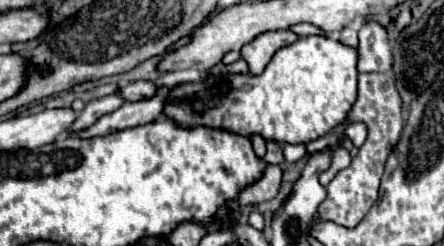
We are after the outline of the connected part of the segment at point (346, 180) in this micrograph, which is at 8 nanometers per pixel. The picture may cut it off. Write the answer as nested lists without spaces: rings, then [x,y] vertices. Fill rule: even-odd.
[[[393,72],[359,73],[357,102],[353,104],[347,122],[363,122],[367,126],[367,140],[359,148],[359,154],[353,158],[351,166],[339,170],[335,178],[327,186],[327,198],[319,204],[317,216],[319,220],[331,220],[345,228],[355,228],[363,216],[371,210],[371,204],[379,198],[379,182],[383,176],[383,168],[391,148],[395,148],[403,128],[401,117],[402,101],[397,94],[395,75]],[[397,114],[397,122],[393,116]]]

